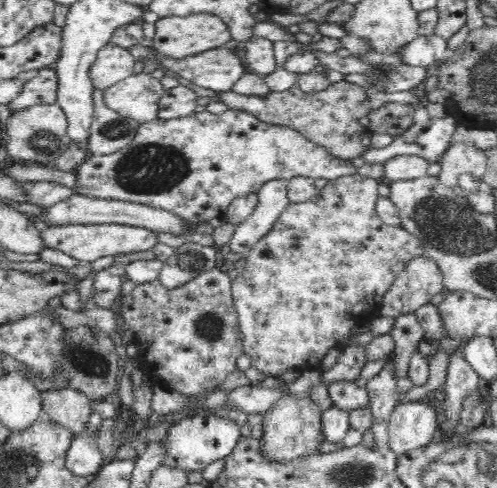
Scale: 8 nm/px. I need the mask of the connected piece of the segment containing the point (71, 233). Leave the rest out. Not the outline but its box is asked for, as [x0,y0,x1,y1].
[40,223,157,263]

